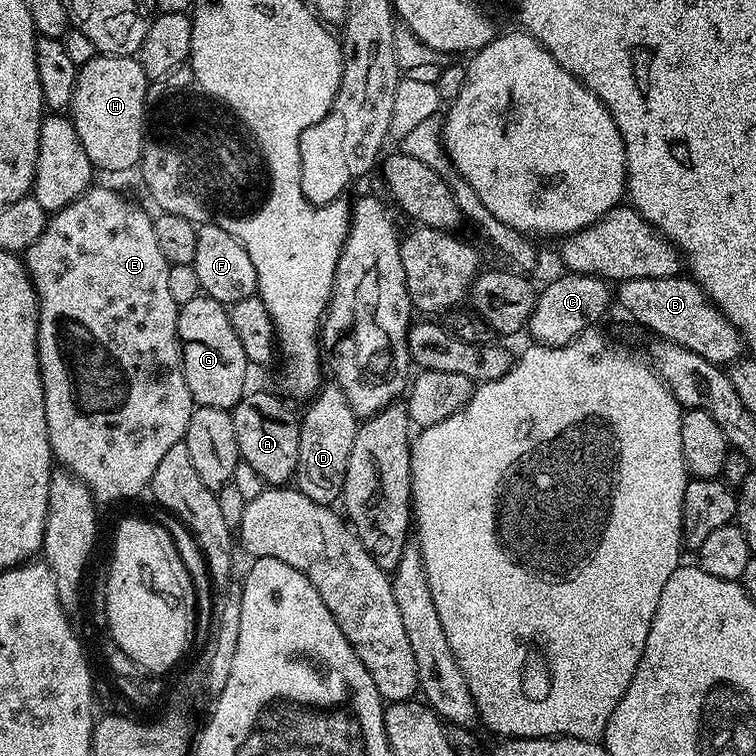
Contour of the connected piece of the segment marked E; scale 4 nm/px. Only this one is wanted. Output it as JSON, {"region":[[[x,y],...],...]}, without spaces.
{"region":[[[93,186],[62,210],[51,213],[48,225],[42,230],[40,237],[22,253],[28,276],[36,287],[36,301],[40,304],[38,362],[46,398],[46,430],[50,438],[52,455],[55,463],[77,476],[92,491],[93,500],[101,505],[108,504],[111,500],[128,500],[151,485],[158,461],[169,452],[170,446],[183,441],[186,426],[190,426],[194,407],[190,386],[186,386],[184,377],[184,355],[180,349],[176,325],[180,309],[174,302],[174,297],[170,295],[169,263],[166,254],[162,254],[161,248],[158,247],[158,238],[154,234],[152,222],[153,217],[148,216],[146,209],[139,208],[122,193],[115,192],[112,188]]]}

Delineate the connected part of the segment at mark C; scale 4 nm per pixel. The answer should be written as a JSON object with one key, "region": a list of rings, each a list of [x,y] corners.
{"region":[[[565,271],[564,276],[560,276],[557,280],[552,280],[543,289],[539,289],[536,297],[536,305],[532,311],[532,317],[528,320],[526,329],[527,335],[532,335],[531,338],[535,343],[545,344],[551,348],[557,348],[563,344],[569,344],[574,337],[582,332],[587,332],[608,312],[608,307],[614,304],[614,292],[610,287],[609,281],[604,280],[601,276],[591,276],[590,274],[582,274],[581,272]]]}

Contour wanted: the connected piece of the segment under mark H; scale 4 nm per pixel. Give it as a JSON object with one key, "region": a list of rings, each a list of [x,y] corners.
{"region":[[[98,54],[76,69],[70,119],[78,130],[78,142],[86,150],[93,169],[128,172],[137,167],[146,143],[144,103],[149,103],[150,81],[135,55]]]}

